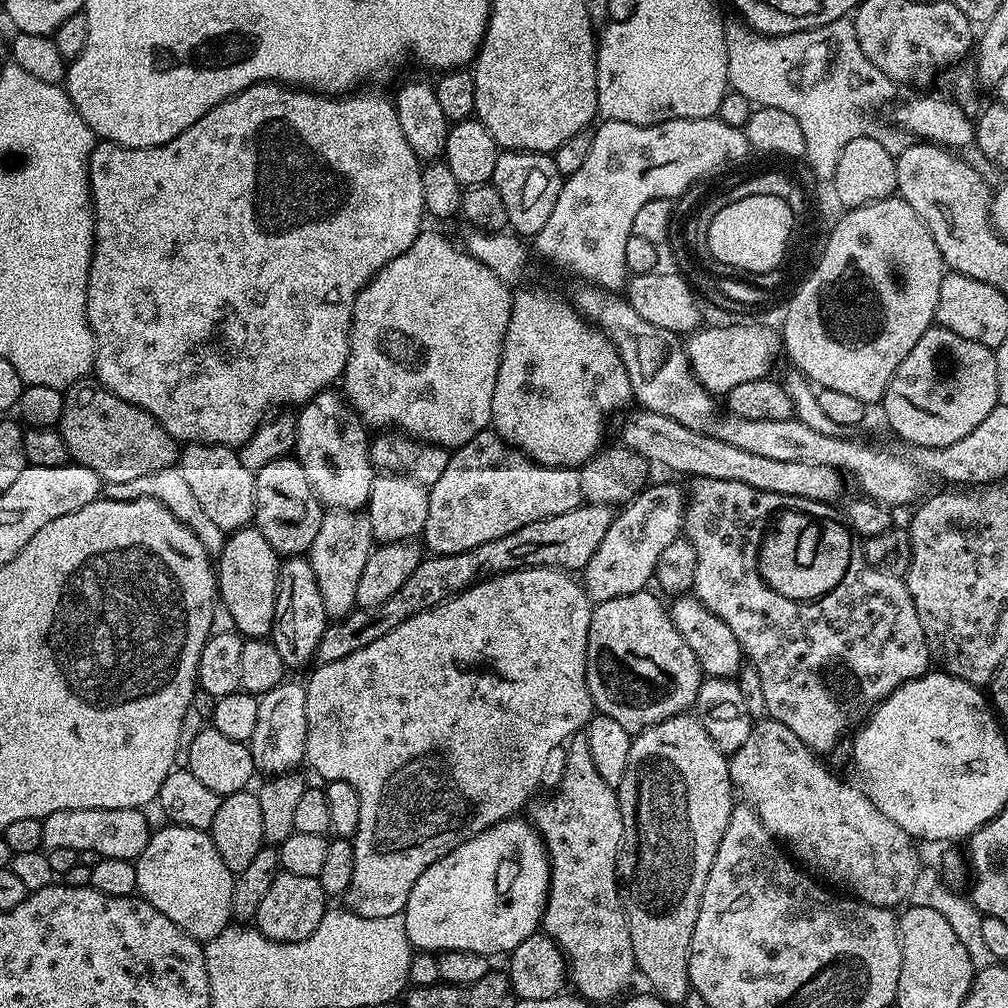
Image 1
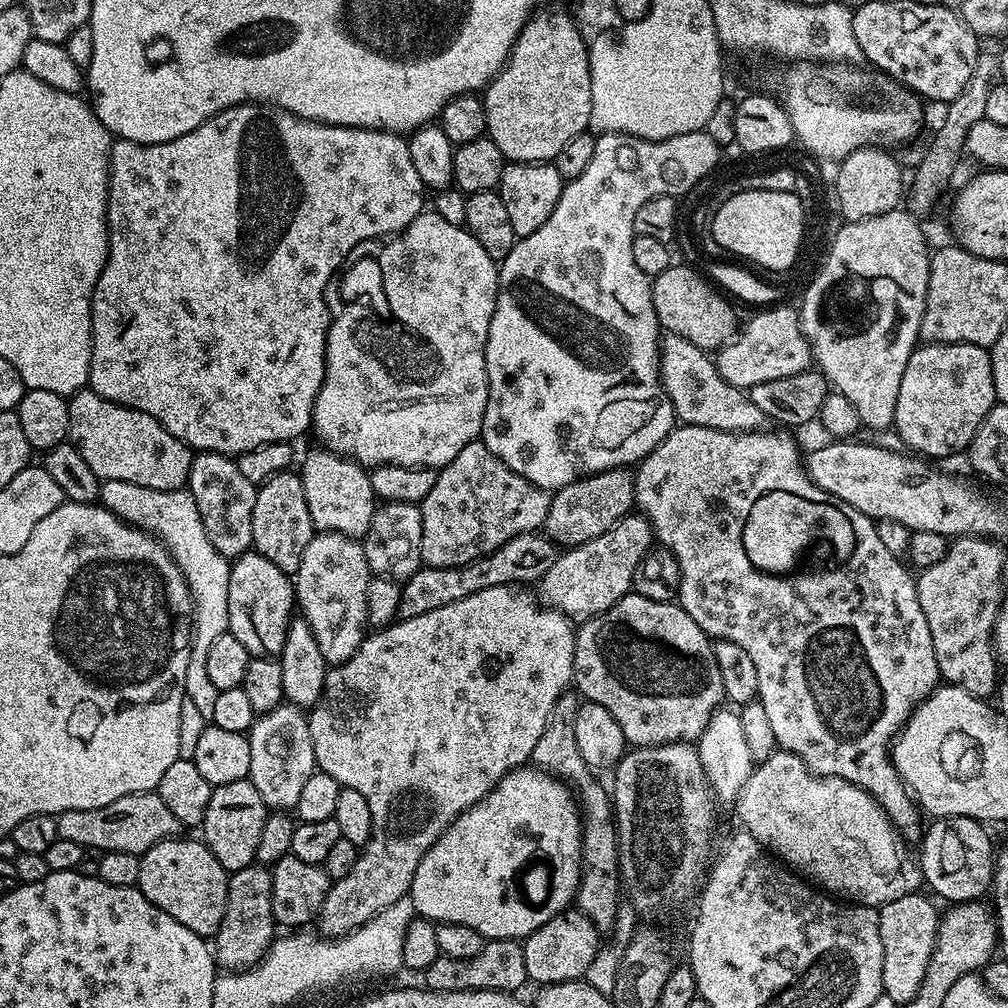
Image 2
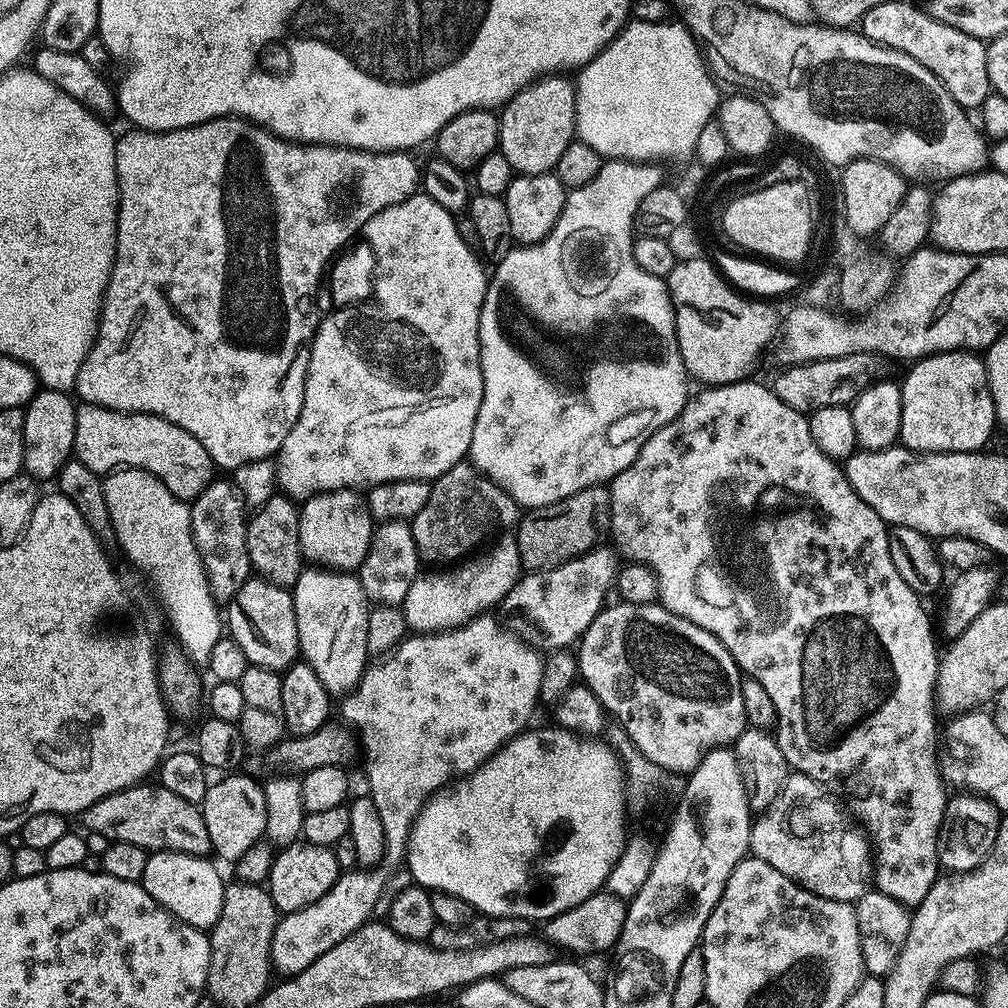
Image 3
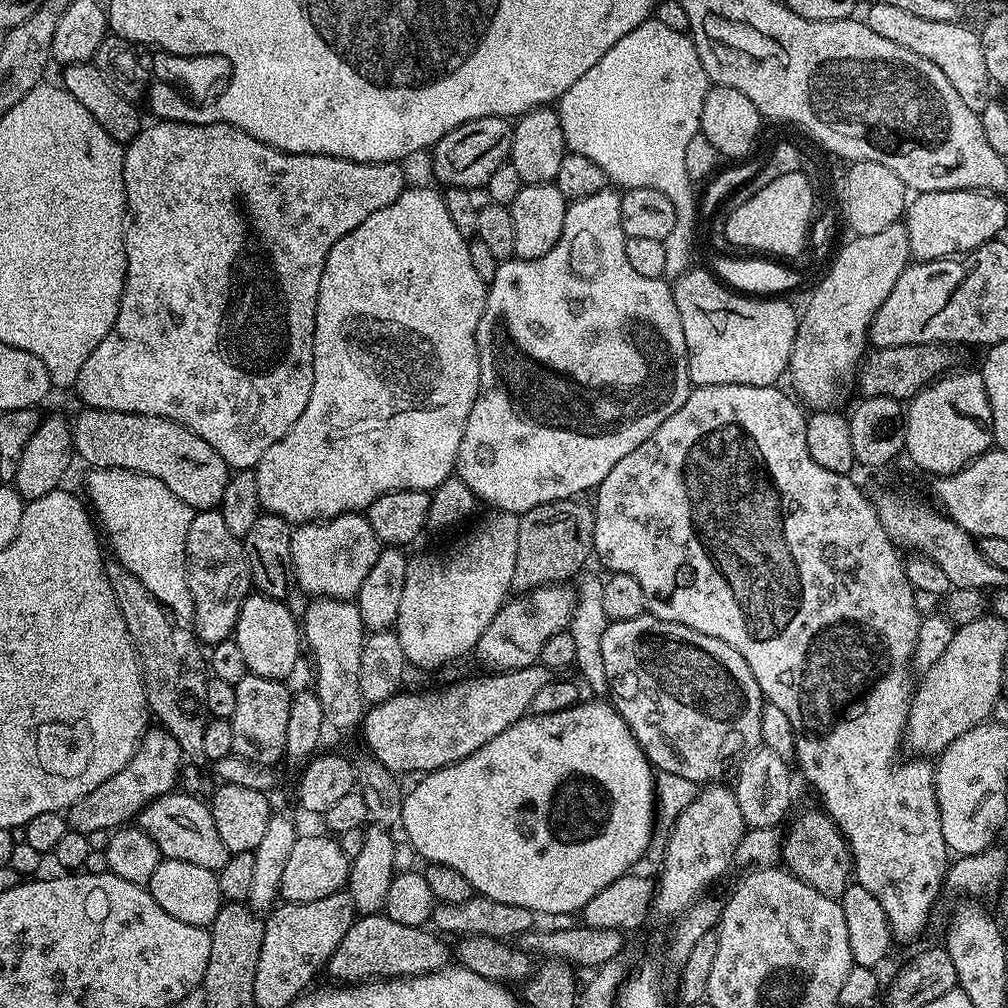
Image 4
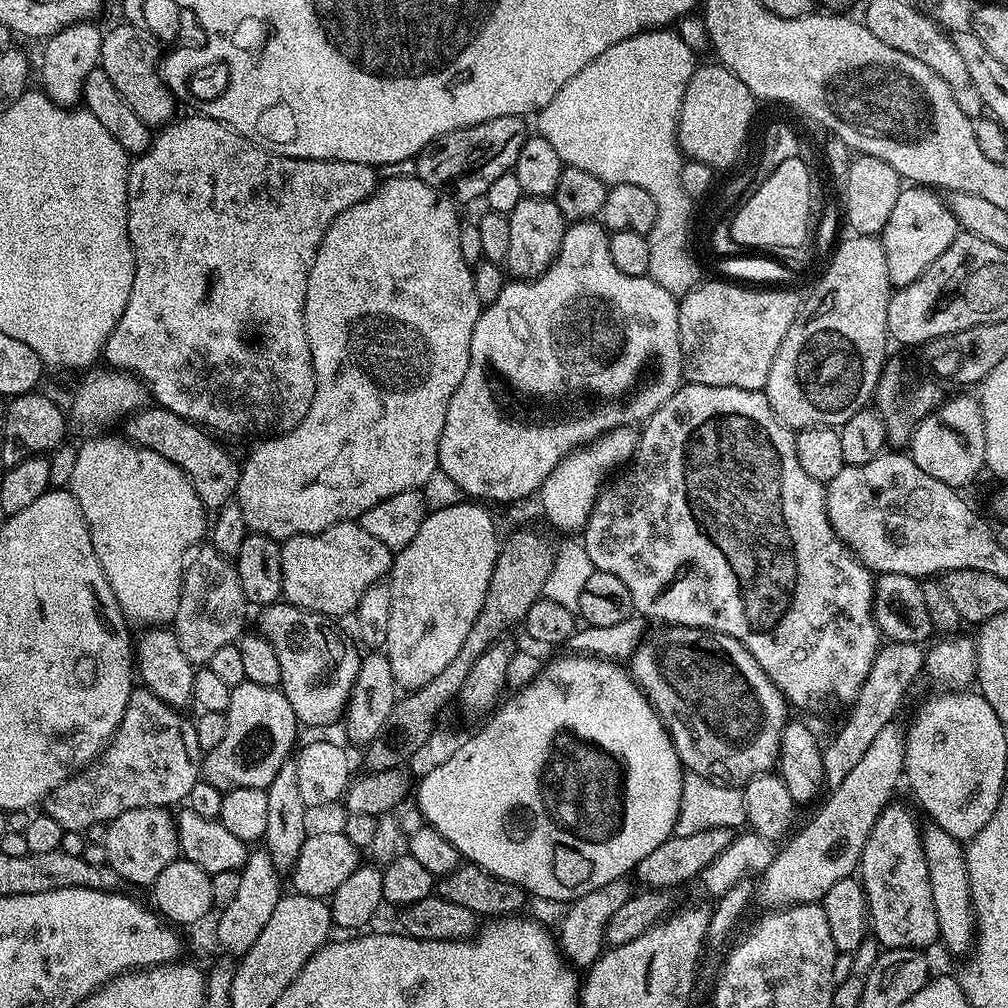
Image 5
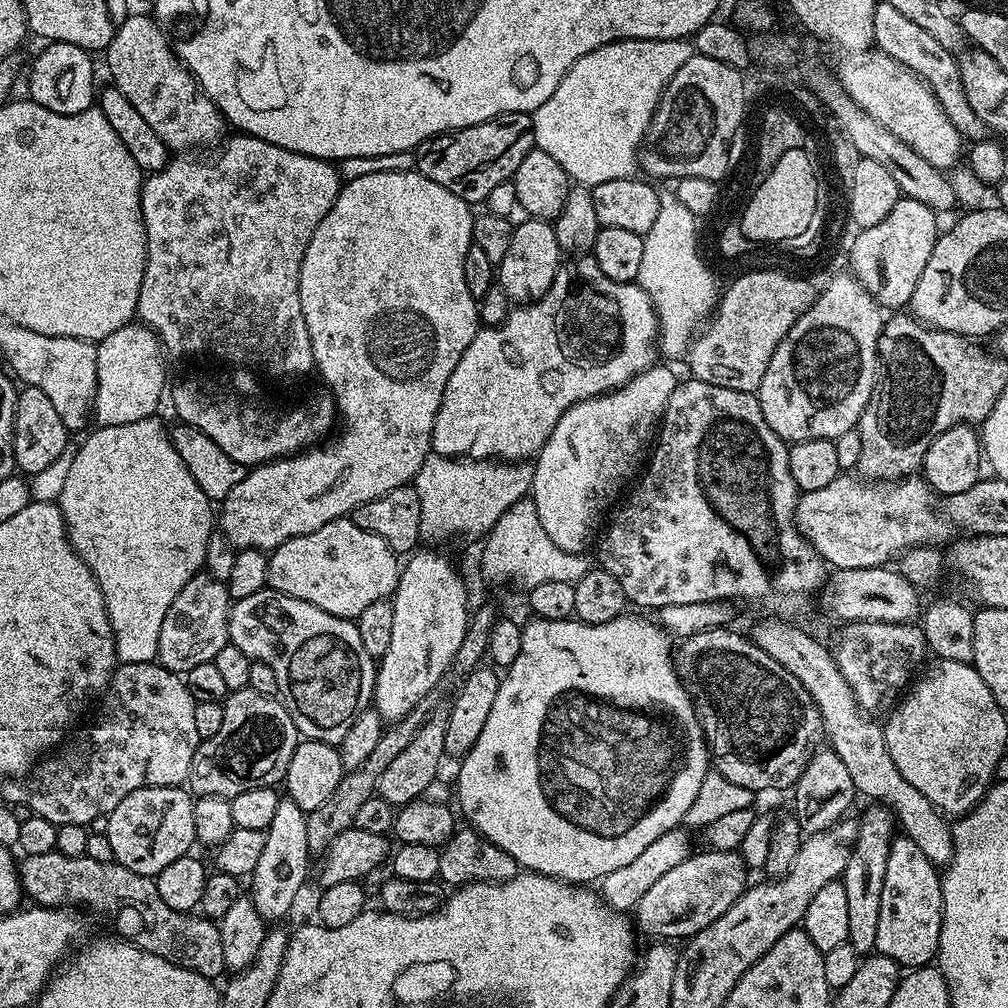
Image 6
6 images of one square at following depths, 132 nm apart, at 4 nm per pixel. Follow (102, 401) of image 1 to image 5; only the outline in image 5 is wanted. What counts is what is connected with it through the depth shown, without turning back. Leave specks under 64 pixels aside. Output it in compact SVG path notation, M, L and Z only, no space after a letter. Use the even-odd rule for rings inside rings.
M145 406L132 413L127 417L126 424L127 439L142 448L162 454L162 458L174 462L174 466L178 466L186 474L205 509L219 510L224 505L233 503L240 481L241 465L238 460L236 464L235 458L219 444L221 441L215 435L209 434L201 425L193 424L192 421L159 406Z

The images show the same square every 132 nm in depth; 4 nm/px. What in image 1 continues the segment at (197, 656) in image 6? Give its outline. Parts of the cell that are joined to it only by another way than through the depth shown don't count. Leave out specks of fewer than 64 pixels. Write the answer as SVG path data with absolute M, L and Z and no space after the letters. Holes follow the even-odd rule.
M188 442L179 449L178 466L202 510L225 534L249 527L256 518L256 477L242 466L240 453L225 444Z

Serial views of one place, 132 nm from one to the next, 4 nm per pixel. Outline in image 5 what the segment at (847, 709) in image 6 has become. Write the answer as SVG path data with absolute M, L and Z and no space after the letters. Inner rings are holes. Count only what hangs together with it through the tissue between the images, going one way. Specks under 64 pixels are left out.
M931 822L923 825L922 844L926 866L930 870L930 894L934 898L934 914L938 914L939 943L944 943L956 956L963 952L971 953L976 939L976 912L972 909L970 870L965 845Z

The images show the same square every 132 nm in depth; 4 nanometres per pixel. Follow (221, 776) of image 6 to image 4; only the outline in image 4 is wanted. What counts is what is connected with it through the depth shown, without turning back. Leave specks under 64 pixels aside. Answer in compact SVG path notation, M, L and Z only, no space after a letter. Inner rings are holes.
M249 675L235 684L238 706L234 706L232 729L234 730L233 753L250 763L276 766L285 759L286 722L290 719L292 692L287 683Z

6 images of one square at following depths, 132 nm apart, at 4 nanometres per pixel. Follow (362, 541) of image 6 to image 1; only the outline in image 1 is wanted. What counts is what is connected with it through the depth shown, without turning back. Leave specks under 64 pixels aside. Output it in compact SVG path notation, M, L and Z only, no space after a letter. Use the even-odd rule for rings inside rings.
M336 390L319 392L313 400L299 409L296 416L296 447L294 459L300 463L302 470L306 470L306 478L310 478L310 486L314 494L325 509L350 510L351 512L363 509L368 503L370 486L374 469L368 453L369 429L360 418L360 413L344 399L343 395Z

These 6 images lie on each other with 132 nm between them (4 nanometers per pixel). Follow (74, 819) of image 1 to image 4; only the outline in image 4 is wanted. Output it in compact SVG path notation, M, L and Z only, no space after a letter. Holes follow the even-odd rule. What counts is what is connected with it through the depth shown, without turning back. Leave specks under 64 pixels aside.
M173 790L167 796L160 796L157 800L152 800L141 809L138 813L138 827L146 834L150 834L150 838L154 838L154 842L160 848L161 857L194 862L194 866L202 866L206 870L219 873L220 868L226 866L230 853L226 842L222 842L222 838L218 834L218 826L214 826L211 807L205 801L203 804L200 799L199 795L189 794L184 790Z

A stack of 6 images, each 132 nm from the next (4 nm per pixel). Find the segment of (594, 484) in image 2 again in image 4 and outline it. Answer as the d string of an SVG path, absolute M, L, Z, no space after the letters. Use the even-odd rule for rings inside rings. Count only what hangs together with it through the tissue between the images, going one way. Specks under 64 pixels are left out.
M573 498L571 500L555 500L554 502L546 502L542 506L534 506L529 512L523 513L520 516L520 525L518 526L518 554L514 562L514 578L512 579L512 587L517 593L523 594L531 592L533 588L542 588L546 584L559 584L567 581L567 576L572 576L584 563L588 560L588 555L591 557L594 552L594 520L596 514L591 503L583 504L583 499Z

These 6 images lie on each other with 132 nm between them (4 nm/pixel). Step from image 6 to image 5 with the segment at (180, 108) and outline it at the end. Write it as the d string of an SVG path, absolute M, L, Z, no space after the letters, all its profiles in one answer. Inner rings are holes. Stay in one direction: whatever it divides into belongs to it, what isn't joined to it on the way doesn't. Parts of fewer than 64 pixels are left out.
M123 23L104 32L99 67L110 74L110 82L114 82L118 94L122 94L126 102L130 102L130 110L134 110L134 114L138 114L142 122L150 126L167 125L177 115L178 101L164 83L158 60L156 64L156 52L148 45L147 38L136 29L139 27L135 23Z

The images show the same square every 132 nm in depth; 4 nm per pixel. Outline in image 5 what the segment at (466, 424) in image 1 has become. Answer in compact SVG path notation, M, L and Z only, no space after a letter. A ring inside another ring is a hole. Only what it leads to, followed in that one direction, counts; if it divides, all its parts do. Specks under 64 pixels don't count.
M416 175L393 176L386 180L371 196L350 206L350 210L334 218L316 251L304 303L306 338L310 342L310 354L316 375L314 402L310 402L306 418L302 418L302 422L298 422L294 430L261 439L261 444L249 454L248 461L243 461L240 470L235 499L246 518L246 526L253 532L260 532L263 536L281 542L291 536L309 536L335 524L359 521L360 516L370 510L370 506L378 506L378 502L411 488L423 489L424 483L438 471L438 442L442 438L442 428L446 426L446 412L450 400L454 398L454 390L458 390L462 378L466 378L466 366L470 362L470 338L474 334L474 326L480 317L482 305L475 296L473 269L465 260L460 259L462 220L461 217L456 217L457 205L439 188L431 188Z

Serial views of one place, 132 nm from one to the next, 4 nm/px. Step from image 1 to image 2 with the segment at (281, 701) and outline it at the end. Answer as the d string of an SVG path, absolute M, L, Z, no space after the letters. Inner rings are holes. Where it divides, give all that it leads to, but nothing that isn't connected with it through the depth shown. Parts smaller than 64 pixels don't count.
M287 702L279 704L274 710L257 715L247 738L250 742L248 779L254 790L262 794L264 805L282 813L295 809L306 781L318 770L305 709Z

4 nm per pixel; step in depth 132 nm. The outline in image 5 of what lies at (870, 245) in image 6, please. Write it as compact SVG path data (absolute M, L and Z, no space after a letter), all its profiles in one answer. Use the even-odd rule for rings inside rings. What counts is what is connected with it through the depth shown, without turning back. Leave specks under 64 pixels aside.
M904 186L894 202L890 222L886 222L882 233L882 243L886 250L886 266L896 288L905 288L918 279L954 242L958 234L958 223L943 199L939 200L935 191L924 186Z

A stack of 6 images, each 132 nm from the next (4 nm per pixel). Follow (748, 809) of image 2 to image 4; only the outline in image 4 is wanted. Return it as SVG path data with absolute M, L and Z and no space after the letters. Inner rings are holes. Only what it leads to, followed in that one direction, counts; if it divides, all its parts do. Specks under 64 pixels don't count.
M820 810L804 812L790 824L787 825L788 833L785 831L782 836L782 860L787 871L799 880L805 880L814 890L839 898L854 876L852 854L840 829L831 816Z

